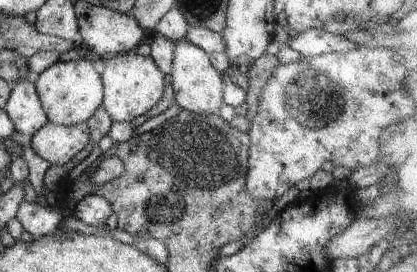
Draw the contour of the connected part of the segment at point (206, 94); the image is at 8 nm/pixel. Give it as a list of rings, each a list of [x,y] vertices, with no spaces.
[[[187,40],[175,44],[174,61],[172,61],[172,87],[175,100],[184,110],[197,113],[200,116],[219,114],[223,104],[224,80],[223,74],[211,65],[209,54],[192,45]]]

